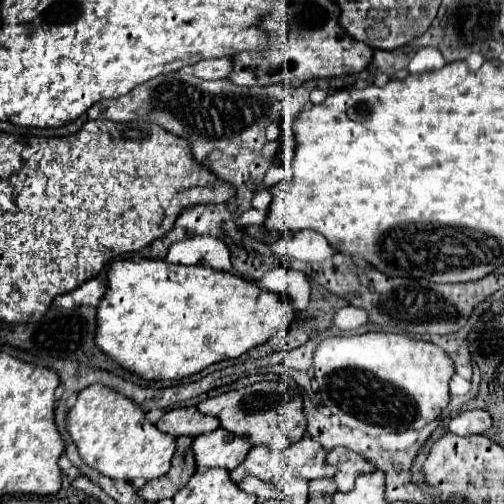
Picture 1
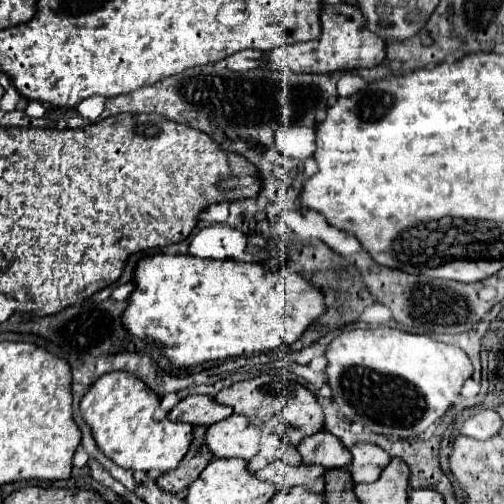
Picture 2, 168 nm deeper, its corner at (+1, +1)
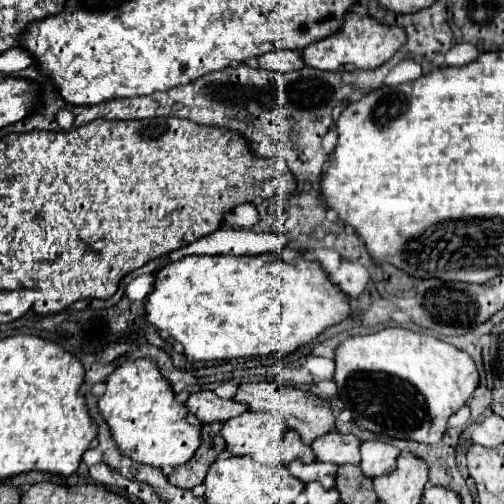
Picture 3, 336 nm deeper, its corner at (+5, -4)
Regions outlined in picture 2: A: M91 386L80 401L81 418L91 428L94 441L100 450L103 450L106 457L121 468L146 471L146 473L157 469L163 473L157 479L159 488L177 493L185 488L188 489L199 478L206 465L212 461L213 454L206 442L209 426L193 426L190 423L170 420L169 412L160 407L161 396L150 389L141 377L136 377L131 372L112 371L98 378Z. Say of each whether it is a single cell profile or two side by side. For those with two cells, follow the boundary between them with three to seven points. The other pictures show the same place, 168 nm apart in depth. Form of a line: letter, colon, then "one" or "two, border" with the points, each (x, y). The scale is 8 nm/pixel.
A: two, border (193, 426), (192, 439), (185, 456), (176, 467), (162, 472)

